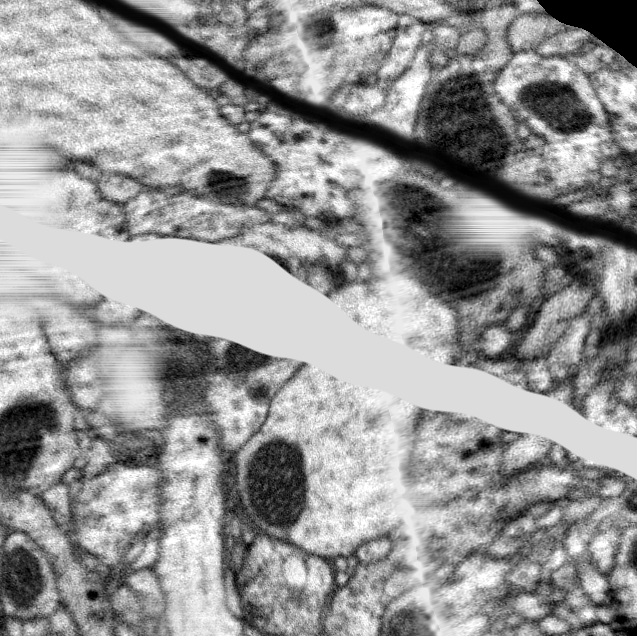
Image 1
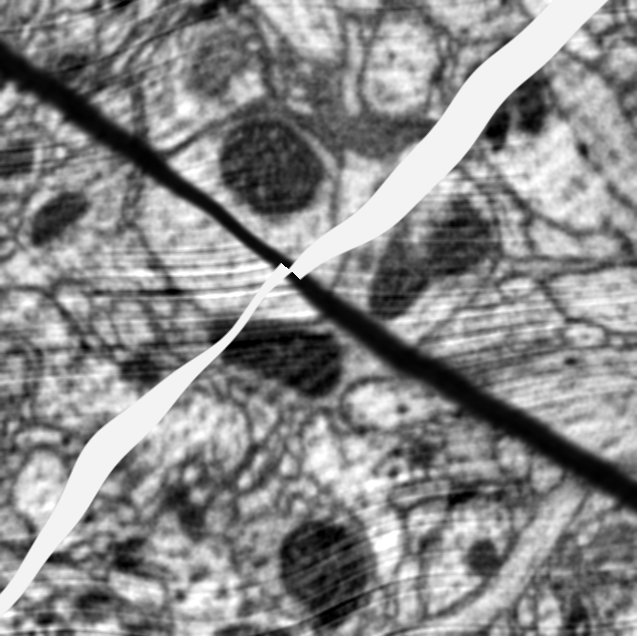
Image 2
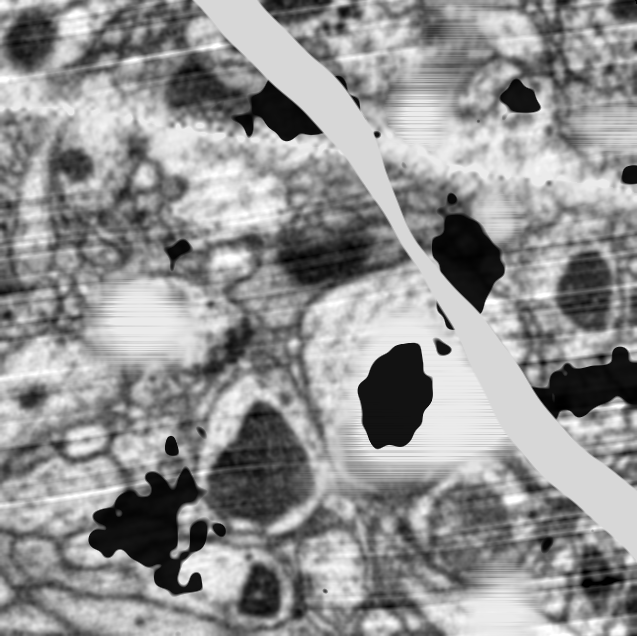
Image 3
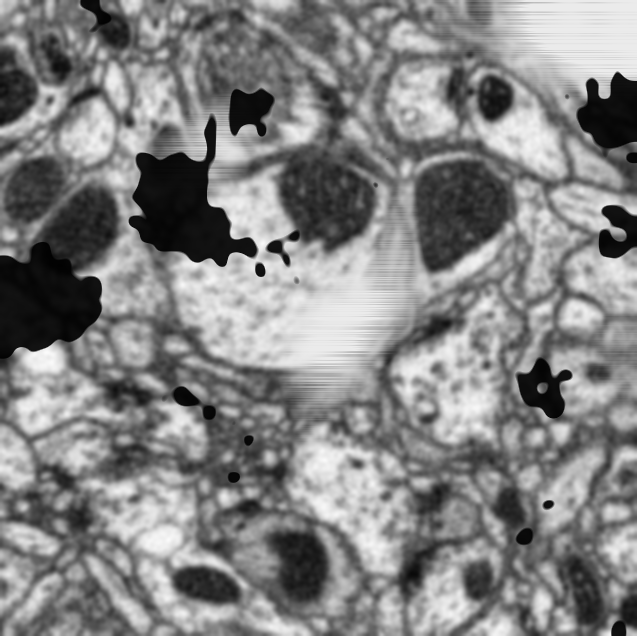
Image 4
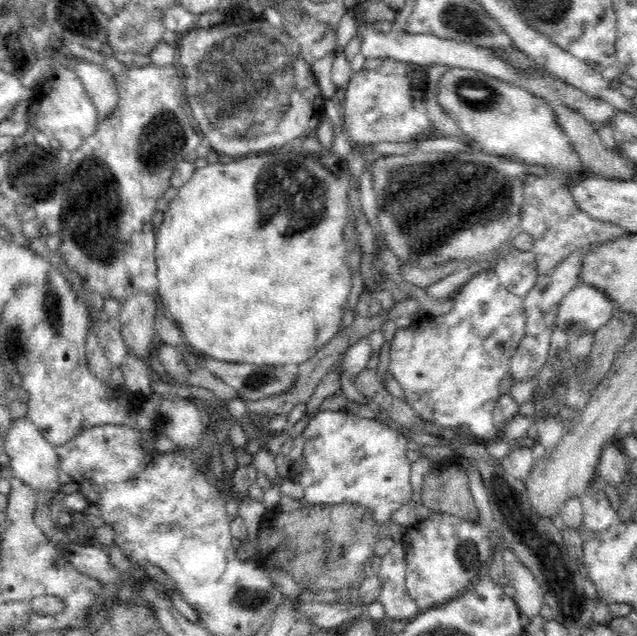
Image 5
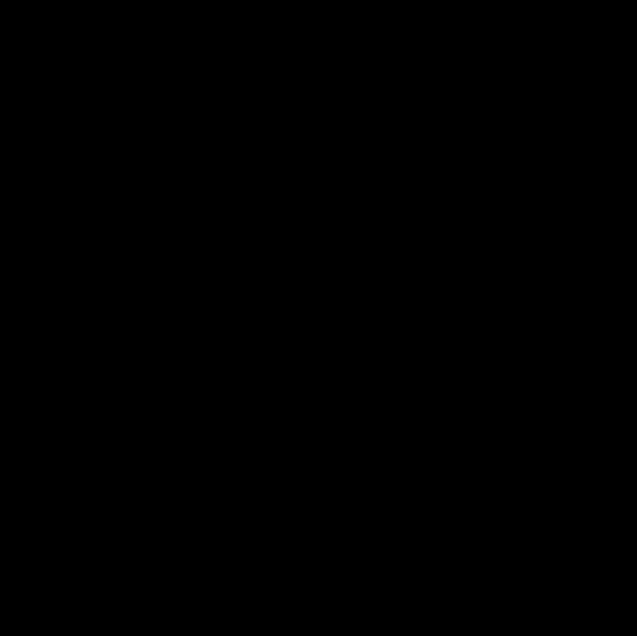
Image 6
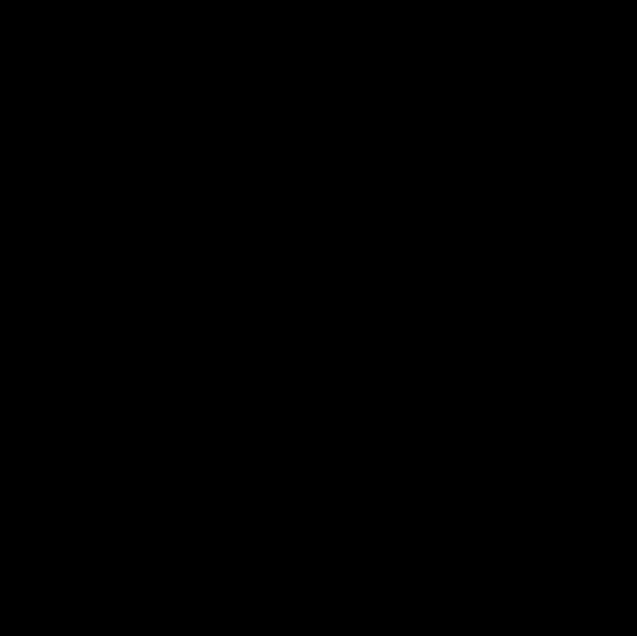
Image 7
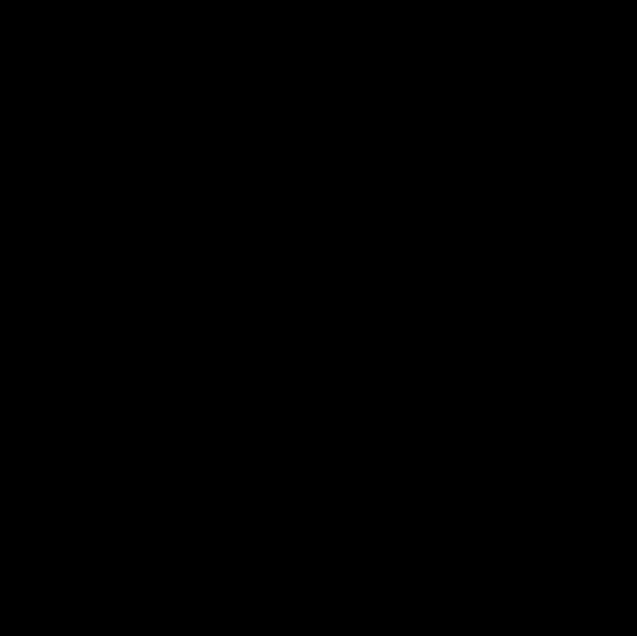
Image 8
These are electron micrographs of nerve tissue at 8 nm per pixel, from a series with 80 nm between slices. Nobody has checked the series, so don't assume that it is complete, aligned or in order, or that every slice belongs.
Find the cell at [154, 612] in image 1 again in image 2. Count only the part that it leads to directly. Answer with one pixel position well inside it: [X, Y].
[354, 0]

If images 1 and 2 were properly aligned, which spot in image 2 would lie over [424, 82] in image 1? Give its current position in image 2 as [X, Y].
[373, 579]

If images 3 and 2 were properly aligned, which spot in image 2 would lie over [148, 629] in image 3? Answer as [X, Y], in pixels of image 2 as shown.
[600, 126]

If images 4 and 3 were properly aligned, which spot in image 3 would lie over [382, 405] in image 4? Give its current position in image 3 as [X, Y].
[219, 288]

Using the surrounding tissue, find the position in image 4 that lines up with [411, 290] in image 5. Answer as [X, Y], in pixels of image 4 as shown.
[427, 296]

